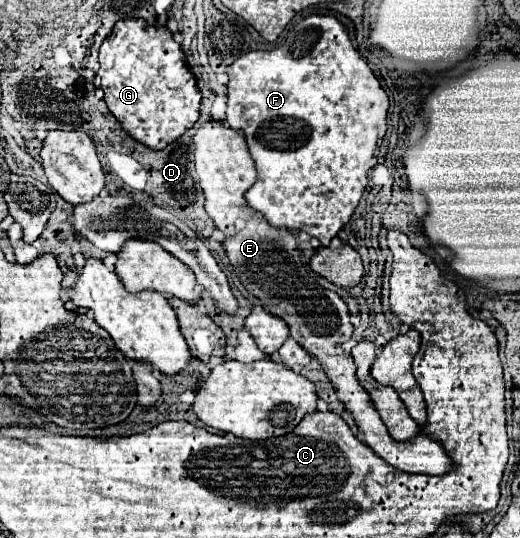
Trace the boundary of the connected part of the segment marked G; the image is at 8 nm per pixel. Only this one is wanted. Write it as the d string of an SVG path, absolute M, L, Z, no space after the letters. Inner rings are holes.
M127 18L119 20L111 34L105 38L99 50L99 76L101 76L101 88L105 92L105 102L111 114L121 122L123 130L127 130L135 140L141 144L163 150L167 144L177 140L185 130L189 130L197 118L199 118L199 106L201 106L201 90L197 88L195 76L191 74L185 54L175 42L173 34L167 28L151 26L141 18Z

